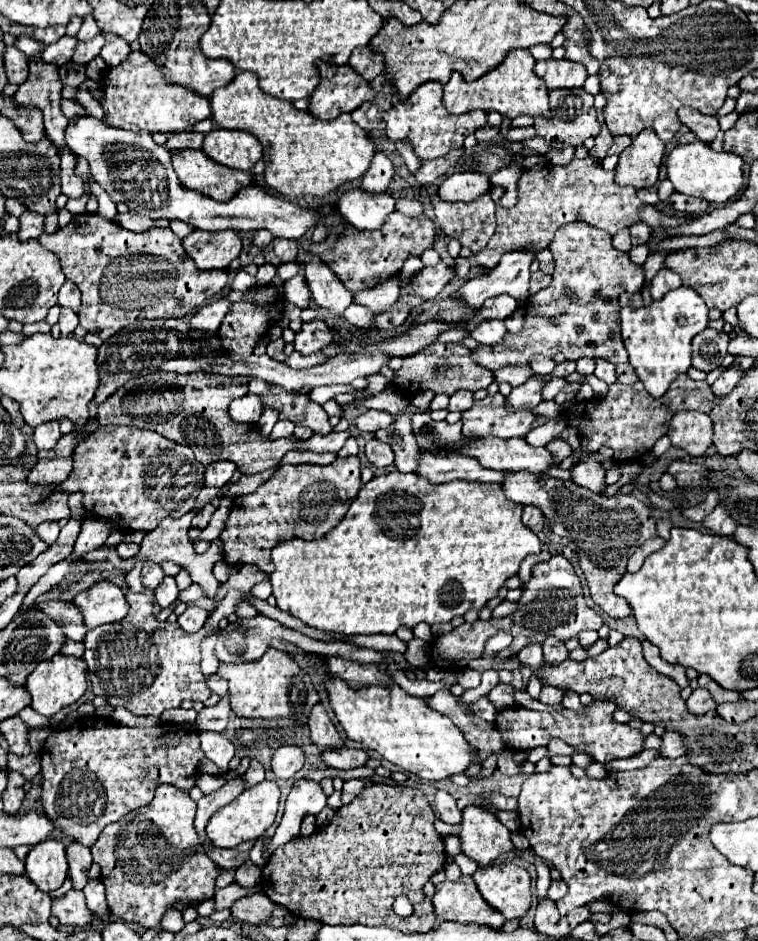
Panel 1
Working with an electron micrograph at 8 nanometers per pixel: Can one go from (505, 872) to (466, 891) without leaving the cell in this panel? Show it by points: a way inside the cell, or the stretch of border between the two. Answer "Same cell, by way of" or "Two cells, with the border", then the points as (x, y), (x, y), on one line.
Two cells, with the border (472, 876), (477, 886), (478, 894), (481, 894), (481, 897), (506, 920)

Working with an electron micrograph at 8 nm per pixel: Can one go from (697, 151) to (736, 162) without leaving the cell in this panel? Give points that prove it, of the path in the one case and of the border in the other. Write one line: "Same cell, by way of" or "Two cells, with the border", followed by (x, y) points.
Same cell, by way of (716, 159)

